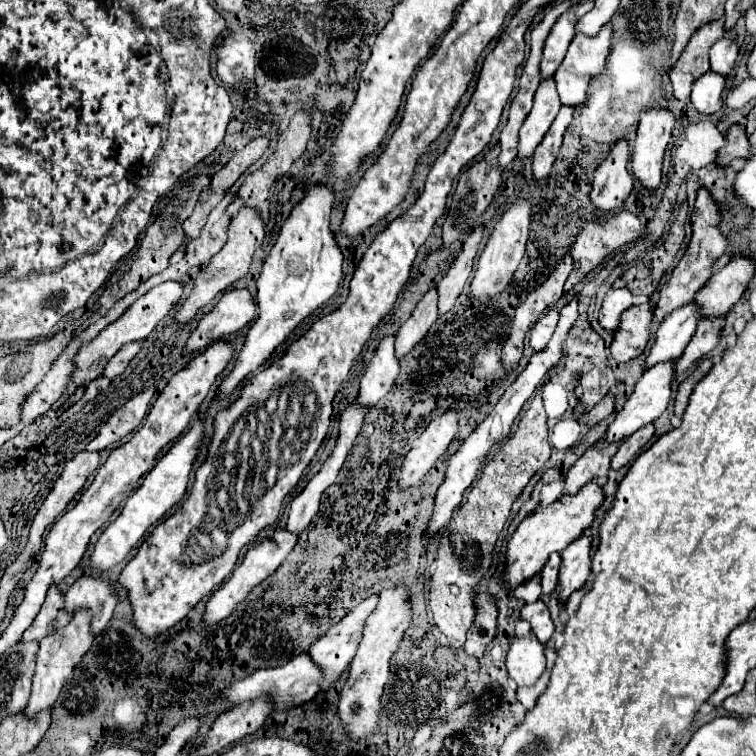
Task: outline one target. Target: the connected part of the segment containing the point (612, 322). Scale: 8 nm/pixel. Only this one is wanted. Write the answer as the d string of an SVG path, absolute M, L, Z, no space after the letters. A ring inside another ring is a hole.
M627 288L609 290L603 298L603 306L599 312L599 324L605 330L615 330L621 312L625 312L633 304L633 294Z

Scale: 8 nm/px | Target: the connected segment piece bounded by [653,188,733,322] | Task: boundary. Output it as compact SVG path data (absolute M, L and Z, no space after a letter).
M701 188L699 194L697 194L697 202L695 202L693 214L691 214L691 230L693 230L691 232L691 240L685 246L683 258L673 268L671 280L667 282L667 286L661 288L659 302L655 304L655 310L653 310L653 322L661 322L669 312L693 302L695 292L701 290L701 286L705 286L709 282L713 264L733 246L725 236L721 236L717 224L719 224L719 206L713 202L711 194L705 188Z

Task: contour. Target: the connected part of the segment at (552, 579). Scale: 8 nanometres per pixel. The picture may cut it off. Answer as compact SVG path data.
M551 554L549 562L545 562L539 578L541 578L541 588L543 594L551 594L557 586L557 574L559 574L559 564L561 564L561 556L559 554Z

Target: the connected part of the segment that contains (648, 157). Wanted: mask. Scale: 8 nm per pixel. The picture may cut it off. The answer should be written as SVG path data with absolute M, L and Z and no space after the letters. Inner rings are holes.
M649 108L641 112L641 122L633 146L633 174L649 190L661 182L661 166L675 116L667 108Z

